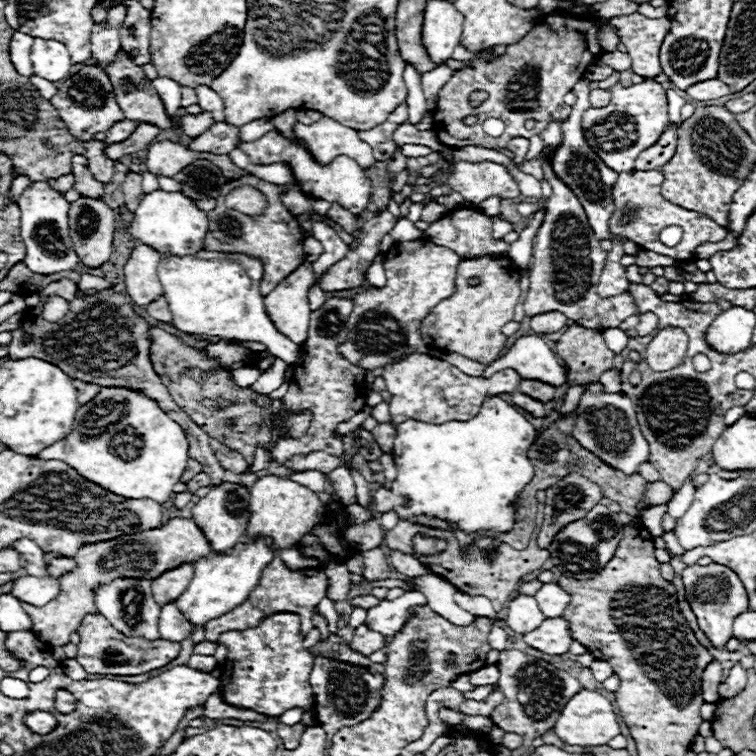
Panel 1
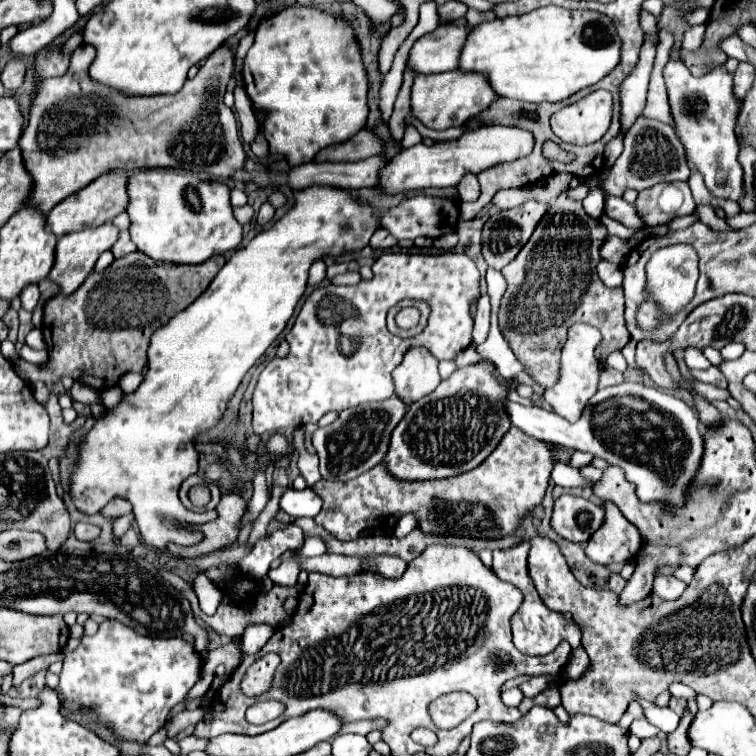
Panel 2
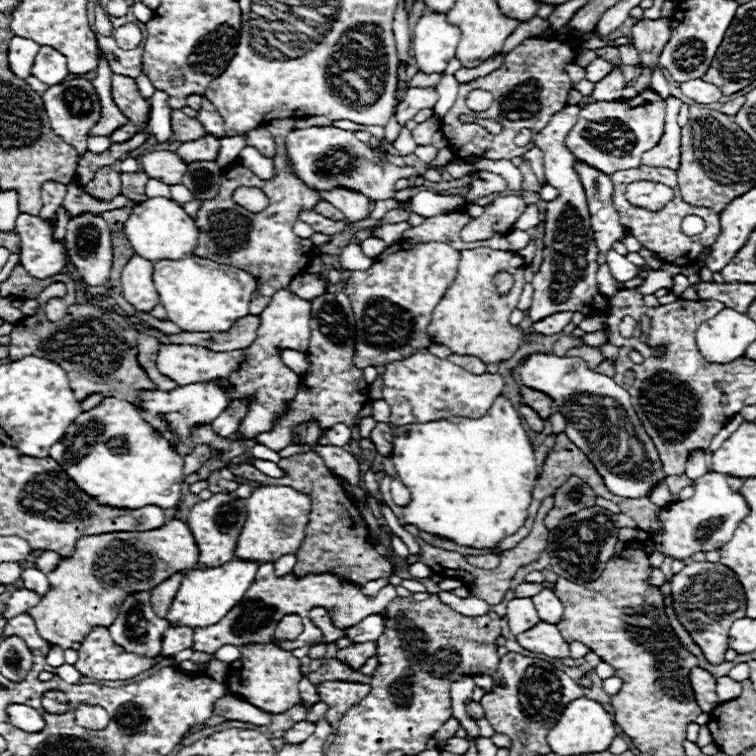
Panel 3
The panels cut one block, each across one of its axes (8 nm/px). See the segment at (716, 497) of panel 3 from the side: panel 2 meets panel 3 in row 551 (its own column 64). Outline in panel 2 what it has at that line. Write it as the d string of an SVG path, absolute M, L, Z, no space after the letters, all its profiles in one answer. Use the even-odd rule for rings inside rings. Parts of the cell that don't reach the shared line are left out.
M104 620L94 636L84 636L80 646L64 656L64 668L54 692L60 696L64 710L86 714L92 722L106 726L118 740L146 742L164 724L168 710L184 700L198 676L200 654L182 638L148 638L116 620Z

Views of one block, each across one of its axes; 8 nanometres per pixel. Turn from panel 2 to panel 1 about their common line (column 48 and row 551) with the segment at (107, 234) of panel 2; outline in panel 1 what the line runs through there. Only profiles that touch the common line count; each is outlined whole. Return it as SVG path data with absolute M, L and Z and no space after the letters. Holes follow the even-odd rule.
M264 476L256 480L256 484L250 488L250 520L246 534L248 536L268 536L272 538L274 554L278 554L282 548L296 548L298 540L316 524L320 522L320 512L324 510L320 498L304 488L298 482L292 482L282 476Z

